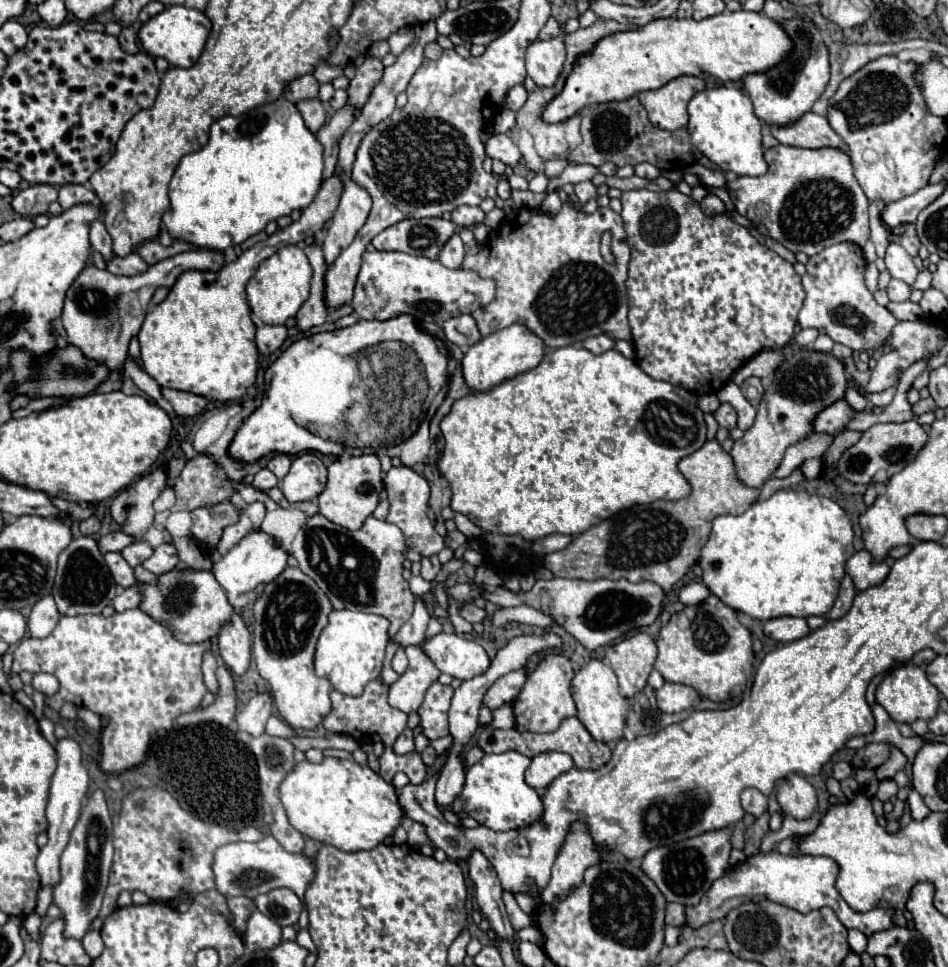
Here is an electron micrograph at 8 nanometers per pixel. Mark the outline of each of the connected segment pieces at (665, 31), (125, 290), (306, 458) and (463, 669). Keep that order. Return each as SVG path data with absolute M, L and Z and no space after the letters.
M743 8L737 12L725 10L701 22L693 18L653 20L639 30L611 34L597 42L593 52L583 54L563 92L545 106L543 120L563 122L589 104L625 100L643 90L657 90L679 76L713 76L723 82L741 80L747 74L777 66L791 52L793 40L777 20Z
M217 250L181 252L177 256L165 258L149 266L147 272L137 274L137 276L115 276L109 270L99 270L93 264L85 266L85 270L73 282L65 298L65 306L61 314L63 328L67 330L67 336L69 336L69 344L81 348L87 358L105 362L109 370L123 368L123 362L127 358L129 340L139 332L155 290L159 286L171 288L177 282L177 278L187 270L217 272L223 266L225 266L225 254Z
M299 454L279 488L289 502L303 502L315 500L325 488L325 482L327 468L323 466L323 462L313 454Z
M441 632L433 638L427 638L421 648L443 674L461 680L483 674L491 662L481 644L457 634Z

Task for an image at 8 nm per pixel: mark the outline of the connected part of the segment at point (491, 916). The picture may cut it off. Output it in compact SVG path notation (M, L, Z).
M475 850L469 858L469 876L475 882L475 898L477 904L483 912L483 916L489 920L491 928L495 930L495 934L507 942L515 942L515 930L509 922L509 916L505 912L505 904L503 904L503 888L501 882L493 870L493 866L489 864L489 860Z

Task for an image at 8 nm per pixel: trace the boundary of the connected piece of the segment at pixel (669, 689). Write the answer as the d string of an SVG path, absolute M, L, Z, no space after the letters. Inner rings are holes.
M665 682L665 686L661 690L657 690L657 706L667 712L667 714L673 714L673 712L681 712L681 710L687 710L691 708L693 700L697 698L699 694L685 686L685 684L669 684Z

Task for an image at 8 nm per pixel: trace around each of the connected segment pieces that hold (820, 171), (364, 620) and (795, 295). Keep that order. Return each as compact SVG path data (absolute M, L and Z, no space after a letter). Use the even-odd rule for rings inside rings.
M777 144L765 150L765 160L769 164L765 176L739 176L727 182L731 202L741 216L765 224L771 238L779 240L787 250L805 252L807 256L819 254L823 248L837 242L865 246L869 240L869 200L853 176L849 154L837 148L805 150Z
M333 610L329 614L329 624L323 628L317 648L315 648L315 674L327 678L335 690L347 696L361 696L369 680L375 680L381 674L385 646L389 640L387 634L389 620L377 614L353 612L353 610Z
M629 190L623 192L621 202L621 216L631 248L625 282L629 326L633 334L635 362L645 374L653 380L685 388L697 396L717 394L749 358L757 356L763 348L773 350L789 342L805 300L801 276L793 270L791 262L783 260L765 244L759 244L747 228L735 224L729 216L705 216L699 204L679 190Z

